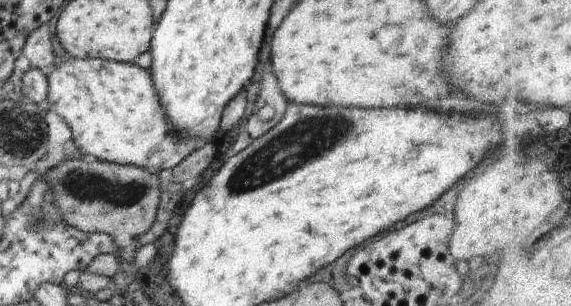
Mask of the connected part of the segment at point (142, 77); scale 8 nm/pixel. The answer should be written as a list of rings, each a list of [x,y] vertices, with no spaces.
[[[69,57],[66,62],[57,63],[51,70],[45,72],[48,78],[46,100],[49,108],[68,122],[72,130],[72,139],[89,159],[99,159],[120,165],[135,165],[158,173],[161,170],[175,168],[191,152],[209,141],[220,143],[221,128],[215,132],[213,138],[181,138],[166,117],[151,73],[135,63]]]

